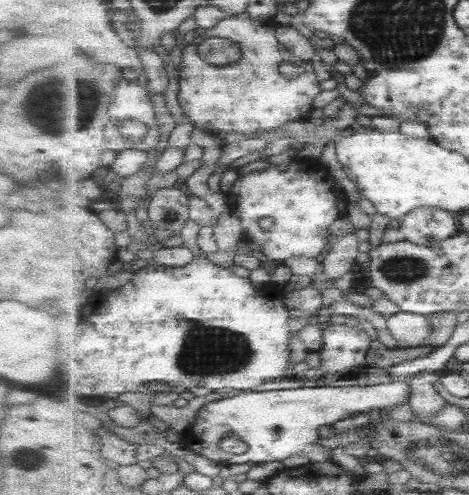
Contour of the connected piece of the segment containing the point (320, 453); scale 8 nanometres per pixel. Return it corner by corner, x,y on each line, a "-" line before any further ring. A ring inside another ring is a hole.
387,382
374,386
317,386
297,390
271,390
271,392
243,392
233,398
211,402
199,411
193,430
193,450
197,454
223,465
245,464
246,462
279,462
289,456
307,456
311,463
333,461
333,450
319,448
321,428
340,420
356,417
371,410
393,410
403,402
410,402
408,382
-
239,436
248,445
245,454
233,454
221,448
221,440
-
207,438
207,444
205,444

